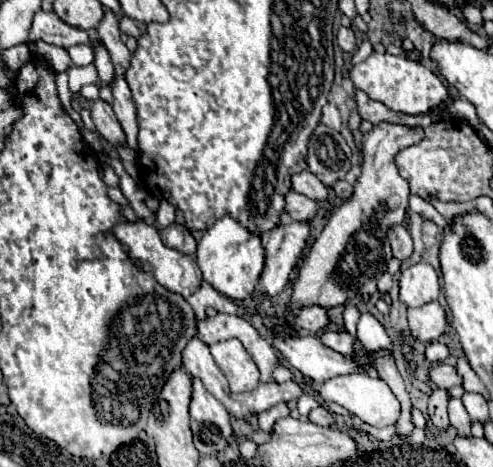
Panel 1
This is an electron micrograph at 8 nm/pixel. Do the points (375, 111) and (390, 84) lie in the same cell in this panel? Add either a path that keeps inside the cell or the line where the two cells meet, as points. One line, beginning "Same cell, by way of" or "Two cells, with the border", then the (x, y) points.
Two cells, with the border (353, 90), (362, 90), (369, 98), (382, 102), (385, 106), (395, 110), (395, 112), (402, 112), (408, 115), (435, 115), (437, 117)

